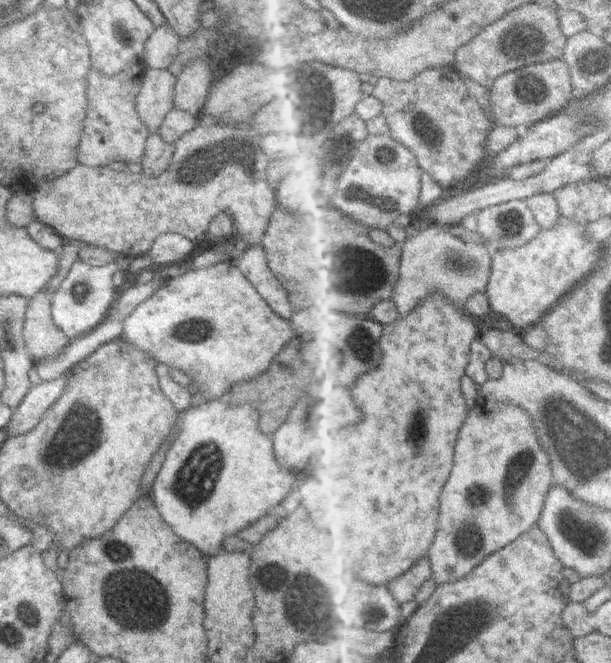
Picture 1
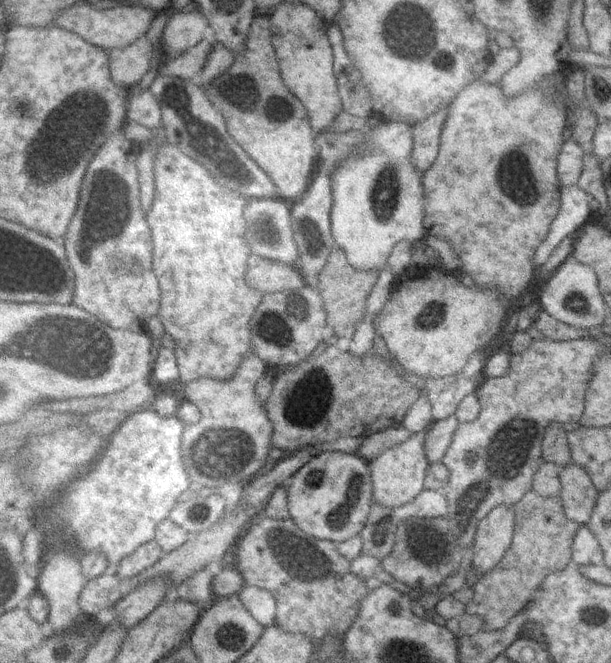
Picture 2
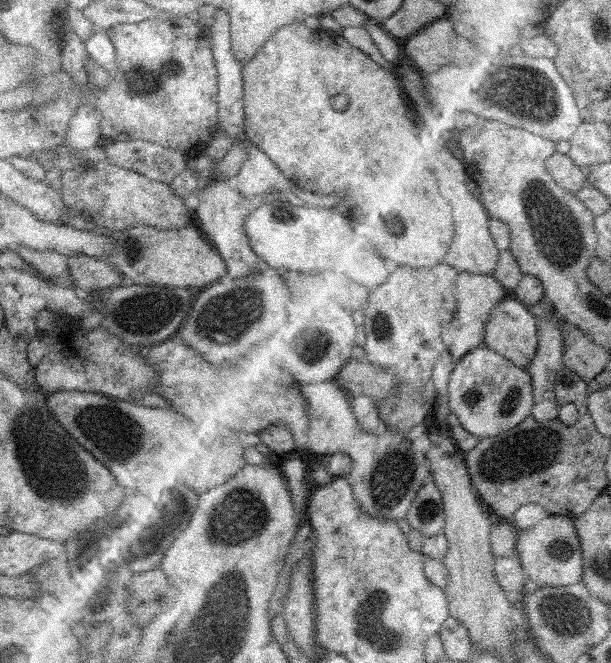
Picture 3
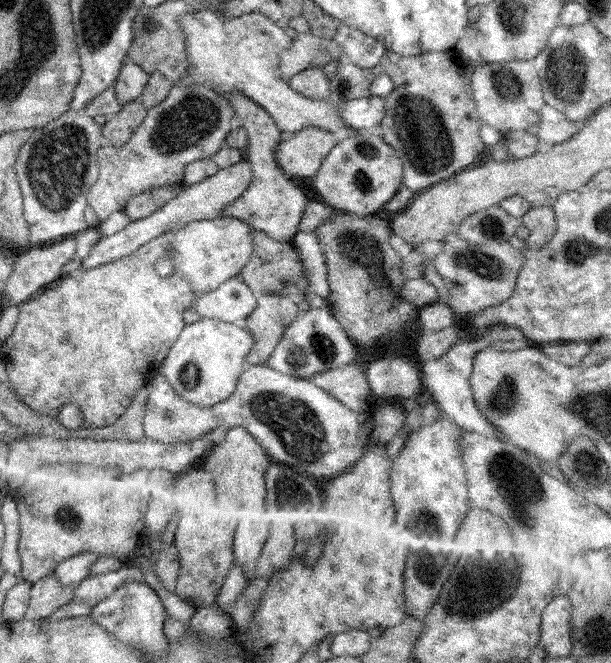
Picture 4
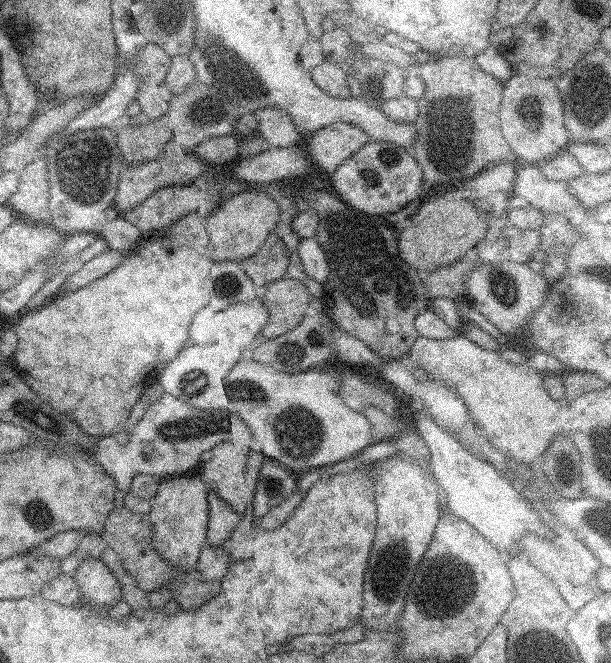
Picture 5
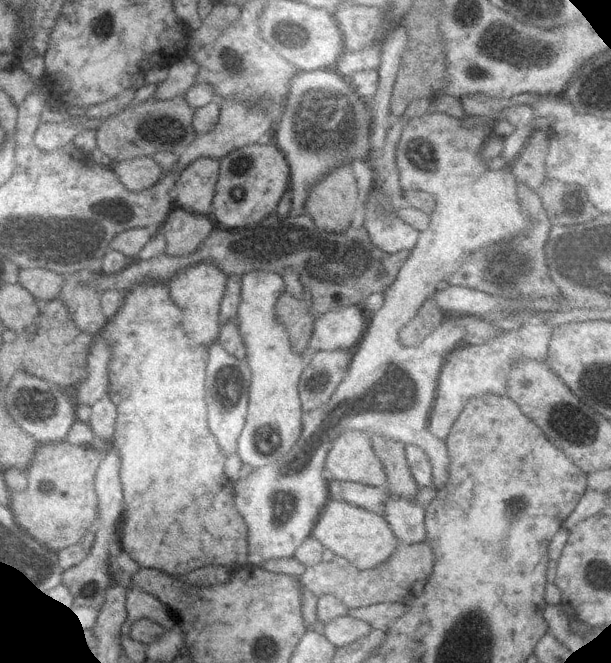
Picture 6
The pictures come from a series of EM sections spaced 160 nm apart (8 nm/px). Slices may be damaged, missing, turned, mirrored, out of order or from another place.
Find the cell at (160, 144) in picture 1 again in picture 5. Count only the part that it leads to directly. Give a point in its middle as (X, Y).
(139, 144)

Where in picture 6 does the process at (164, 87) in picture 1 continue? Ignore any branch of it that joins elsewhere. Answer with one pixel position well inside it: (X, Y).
(17, 309)

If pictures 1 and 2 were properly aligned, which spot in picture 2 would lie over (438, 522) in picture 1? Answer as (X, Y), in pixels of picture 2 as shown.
(144, 208)

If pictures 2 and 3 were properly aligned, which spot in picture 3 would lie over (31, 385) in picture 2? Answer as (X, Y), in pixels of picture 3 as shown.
(239, 584)

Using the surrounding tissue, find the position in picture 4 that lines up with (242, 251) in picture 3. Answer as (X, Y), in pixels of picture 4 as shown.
(226, 421)

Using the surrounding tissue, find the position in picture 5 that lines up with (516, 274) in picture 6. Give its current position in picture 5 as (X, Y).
(477, 448)

